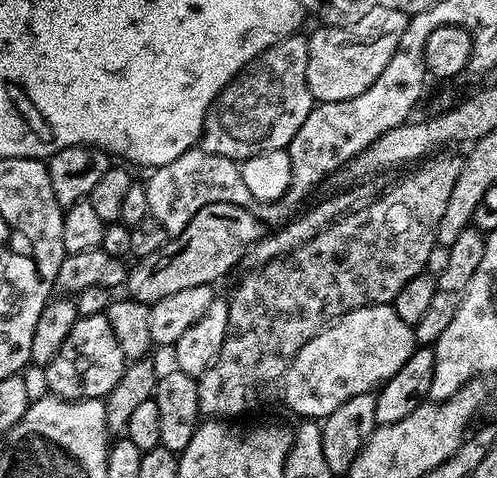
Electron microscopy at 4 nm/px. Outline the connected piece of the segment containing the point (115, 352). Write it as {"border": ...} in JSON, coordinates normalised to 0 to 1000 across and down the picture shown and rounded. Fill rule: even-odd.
{"border":[[[199,655],[157,663],[115,741],[87,770],[103,828],[129,839],[189,839],[209,835],[229,818],[252,766],[245,726],[237,726],[237,709],[229,709],[229,692],[221,692],[217,665]]]}

